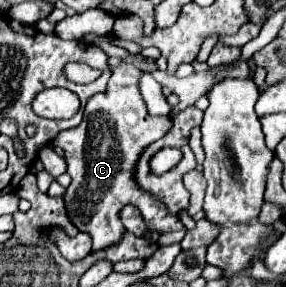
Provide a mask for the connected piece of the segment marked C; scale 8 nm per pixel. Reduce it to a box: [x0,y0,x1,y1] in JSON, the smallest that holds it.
[54,63,186,251]

